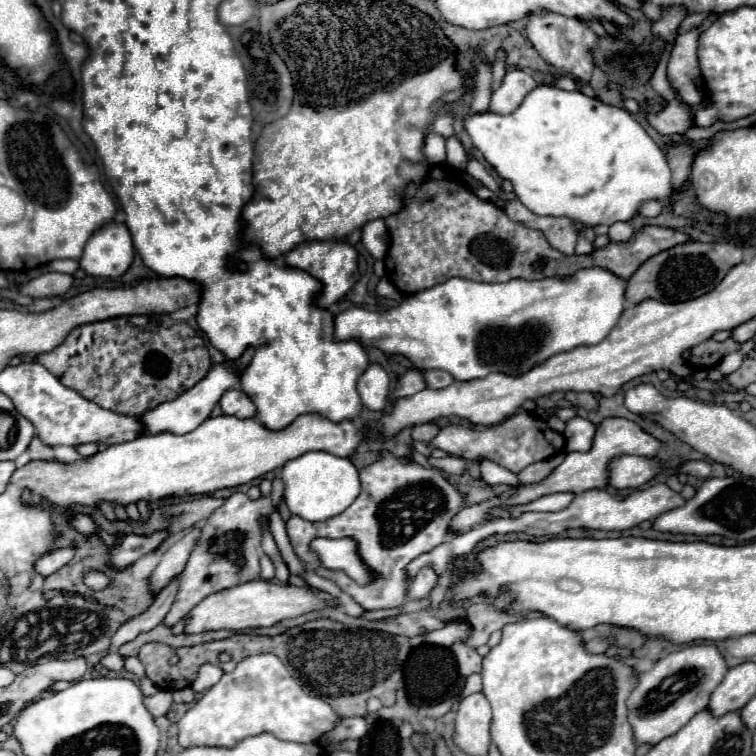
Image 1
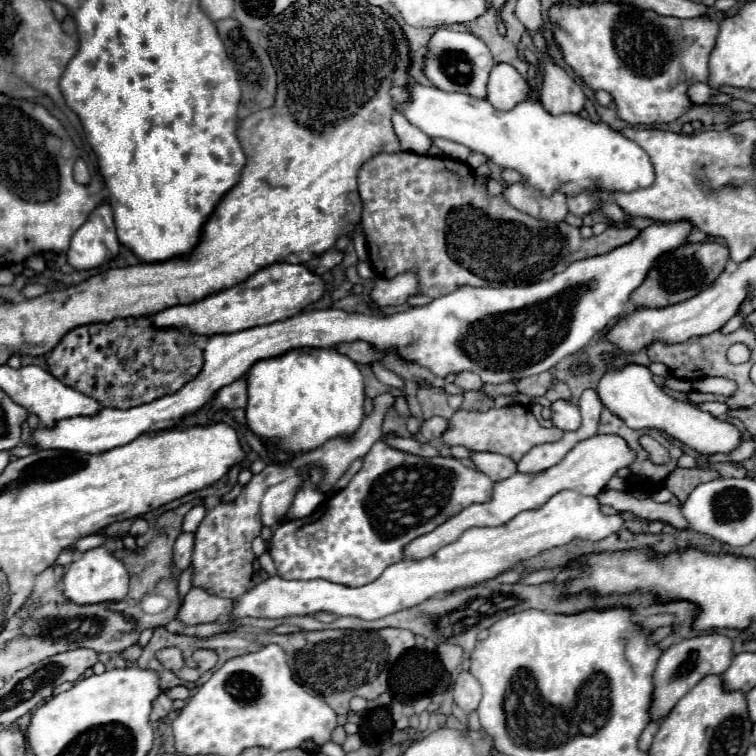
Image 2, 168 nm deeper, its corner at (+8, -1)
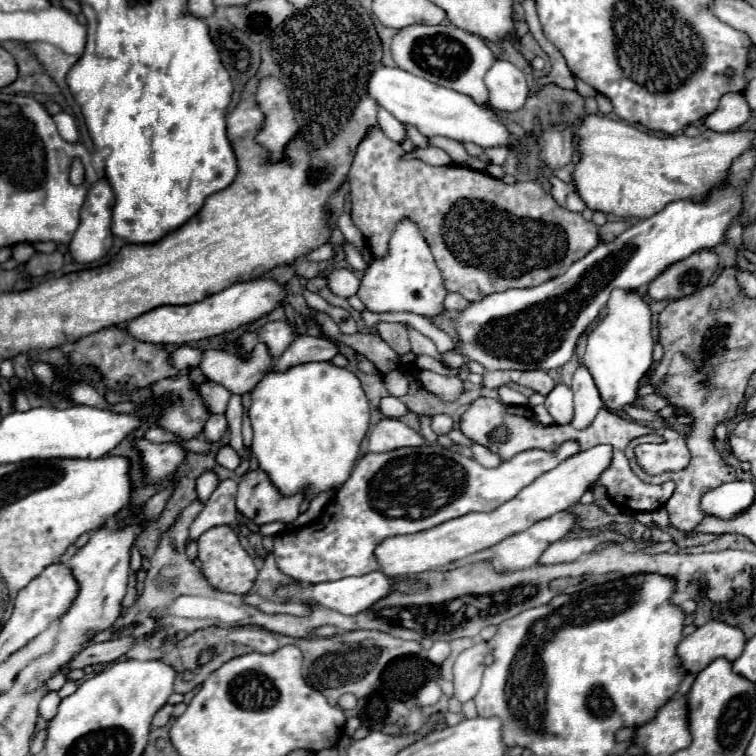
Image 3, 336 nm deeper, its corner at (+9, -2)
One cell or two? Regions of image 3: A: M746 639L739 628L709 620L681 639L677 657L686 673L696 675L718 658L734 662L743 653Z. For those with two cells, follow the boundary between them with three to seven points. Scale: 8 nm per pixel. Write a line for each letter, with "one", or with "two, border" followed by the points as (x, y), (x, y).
A: one

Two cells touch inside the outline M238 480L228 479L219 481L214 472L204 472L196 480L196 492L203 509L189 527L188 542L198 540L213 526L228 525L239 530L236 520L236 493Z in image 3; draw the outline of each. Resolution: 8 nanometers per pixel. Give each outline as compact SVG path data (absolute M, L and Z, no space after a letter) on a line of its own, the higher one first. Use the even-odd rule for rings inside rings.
M204 472L196 480L196 492L198 494L198 500L202 505L207 503L207 500L209 500L209 497L215 491L218 484L220 484L219 477L214 472Z
M228 479L220 481L215 491L212 492L207 503L189 527L188 542L198 540L213 526L228 525L239 530L240 524L236 520L236 493L238 480Z

